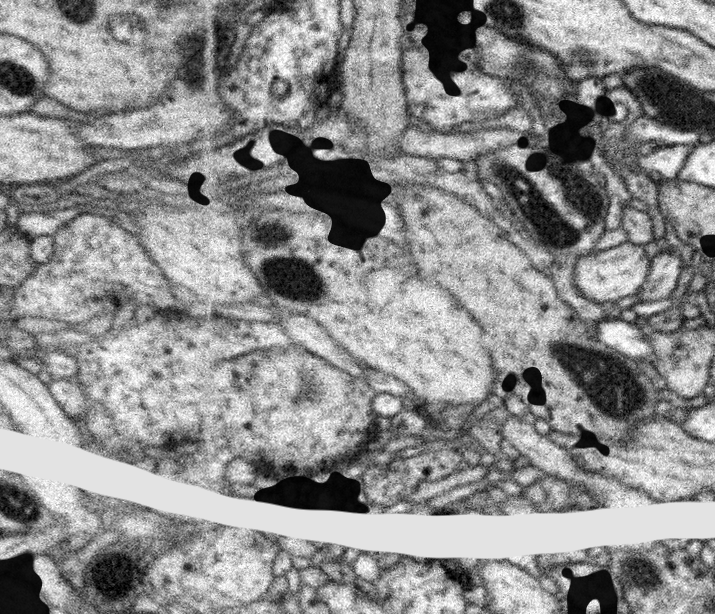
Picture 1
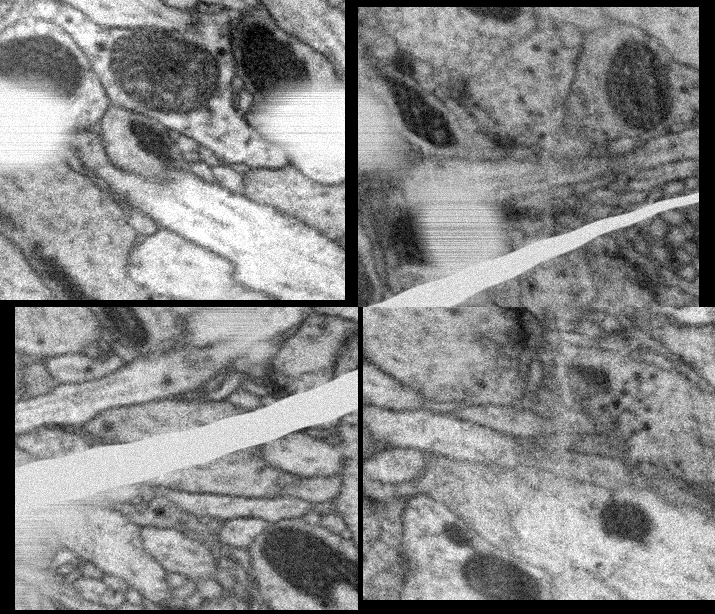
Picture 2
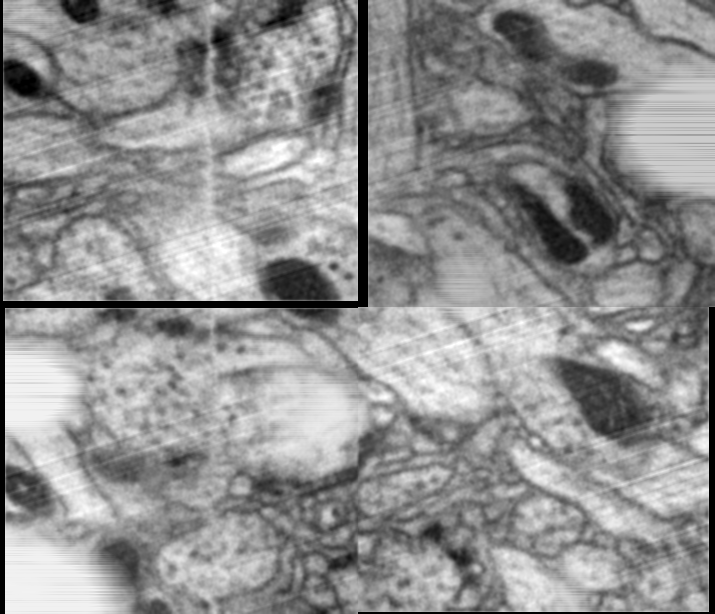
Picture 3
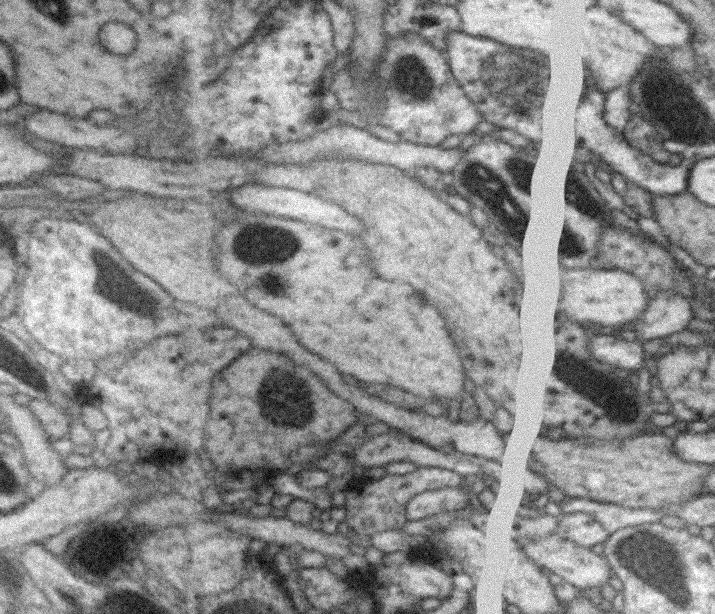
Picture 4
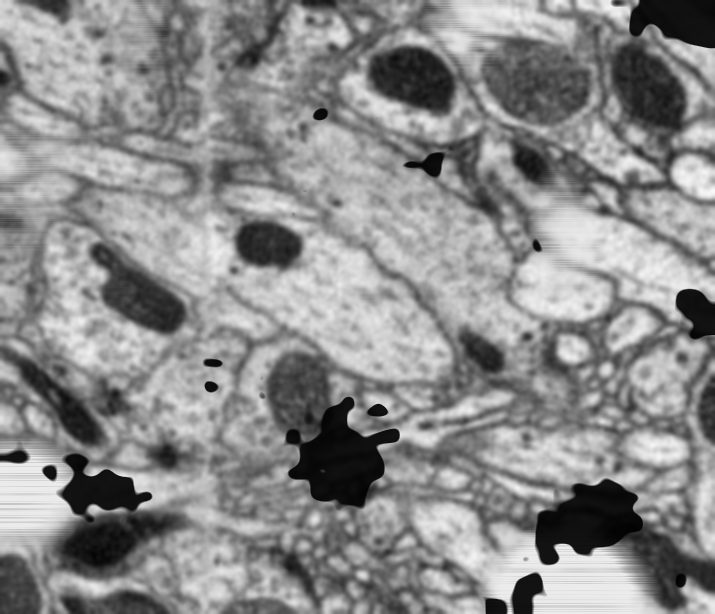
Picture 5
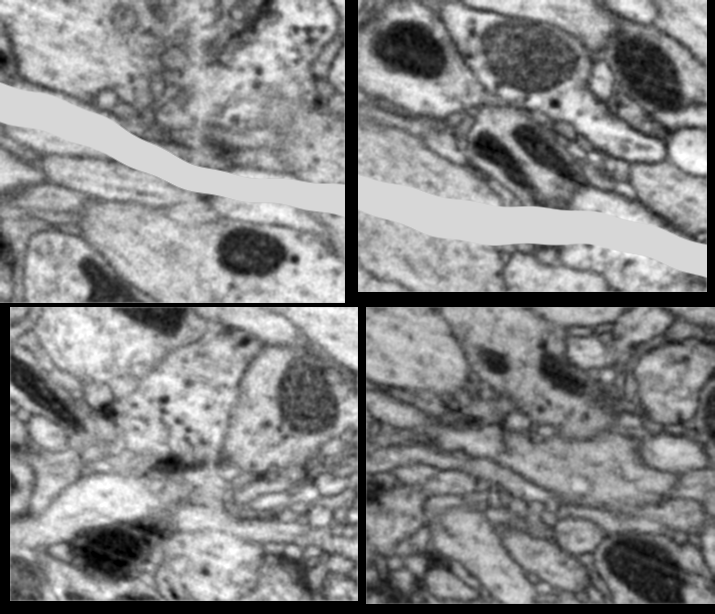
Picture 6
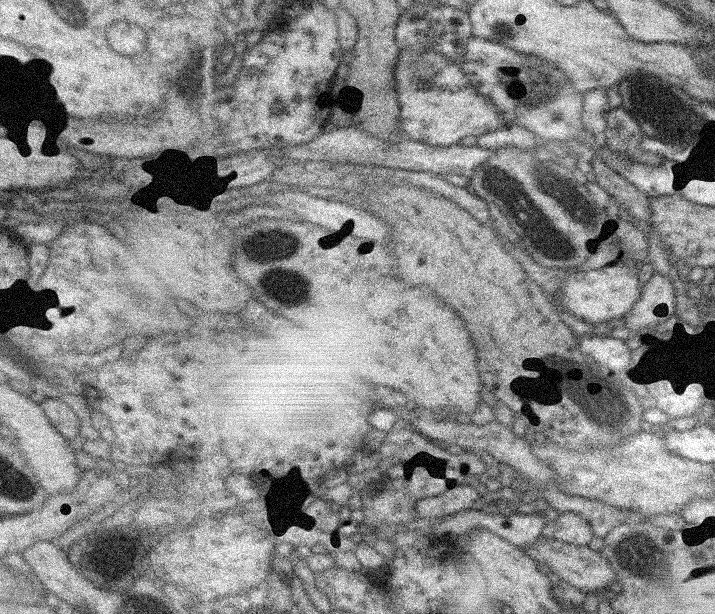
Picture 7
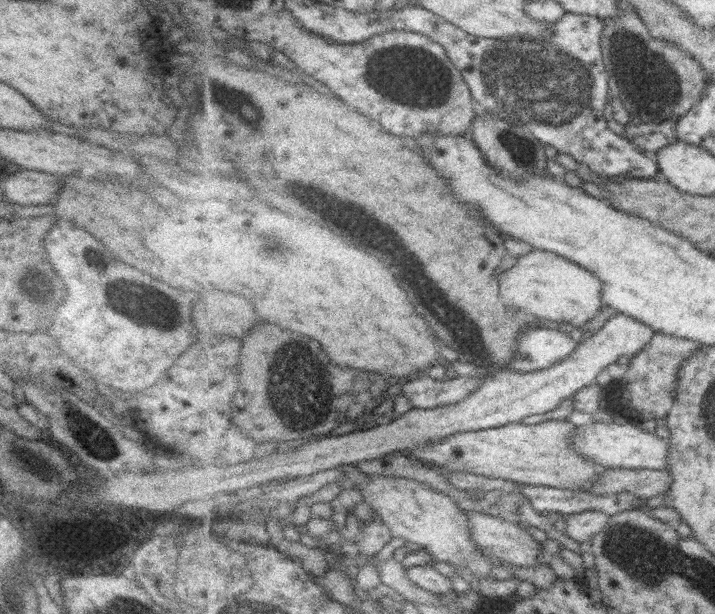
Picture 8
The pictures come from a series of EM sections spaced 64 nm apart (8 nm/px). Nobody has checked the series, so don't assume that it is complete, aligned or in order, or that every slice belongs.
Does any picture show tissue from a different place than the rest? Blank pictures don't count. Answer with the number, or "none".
none

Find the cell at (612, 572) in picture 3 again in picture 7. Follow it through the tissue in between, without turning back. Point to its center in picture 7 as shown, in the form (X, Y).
(589, 571)

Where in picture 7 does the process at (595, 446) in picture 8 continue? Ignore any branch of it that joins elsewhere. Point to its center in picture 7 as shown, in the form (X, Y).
(701, 443)

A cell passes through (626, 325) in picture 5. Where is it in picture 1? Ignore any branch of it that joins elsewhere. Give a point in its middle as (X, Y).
(667, 266)

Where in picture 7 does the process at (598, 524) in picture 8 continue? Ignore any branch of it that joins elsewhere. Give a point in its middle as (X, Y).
(572, 528)

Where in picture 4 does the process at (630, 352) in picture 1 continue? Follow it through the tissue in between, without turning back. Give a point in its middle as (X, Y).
(610, 350)

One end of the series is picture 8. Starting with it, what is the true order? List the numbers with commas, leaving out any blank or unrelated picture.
8, 2, 5, 6, 4, 7, 1, 3

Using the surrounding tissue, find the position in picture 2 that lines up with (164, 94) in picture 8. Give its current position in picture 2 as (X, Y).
(520, 368)

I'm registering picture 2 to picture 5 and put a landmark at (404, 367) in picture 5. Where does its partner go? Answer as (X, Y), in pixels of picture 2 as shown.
(54, 342)

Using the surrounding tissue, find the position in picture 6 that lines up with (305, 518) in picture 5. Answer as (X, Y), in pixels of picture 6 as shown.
(310, 520)

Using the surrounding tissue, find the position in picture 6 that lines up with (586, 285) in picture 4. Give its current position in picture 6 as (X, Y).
(557, 283)

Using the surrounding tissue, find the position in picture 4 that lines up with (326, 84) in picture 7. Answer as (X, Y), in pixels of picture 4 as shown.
(318, 83)

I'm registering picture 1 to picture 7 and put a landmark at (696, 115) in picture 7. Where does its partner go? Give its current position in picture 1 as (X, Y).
(698, 98)

